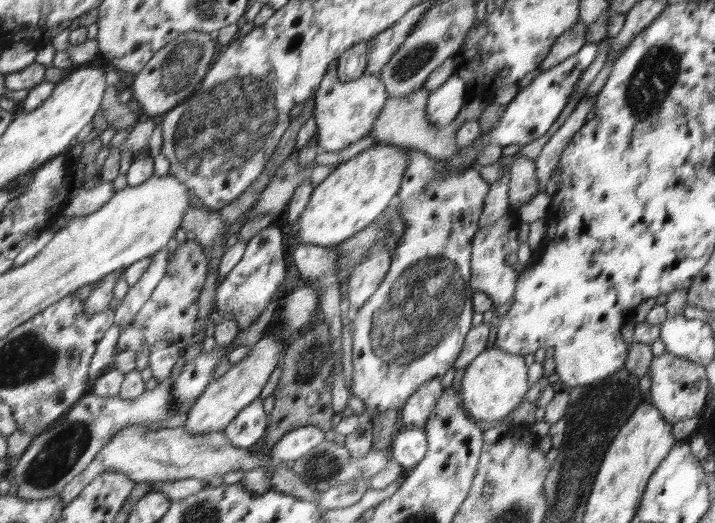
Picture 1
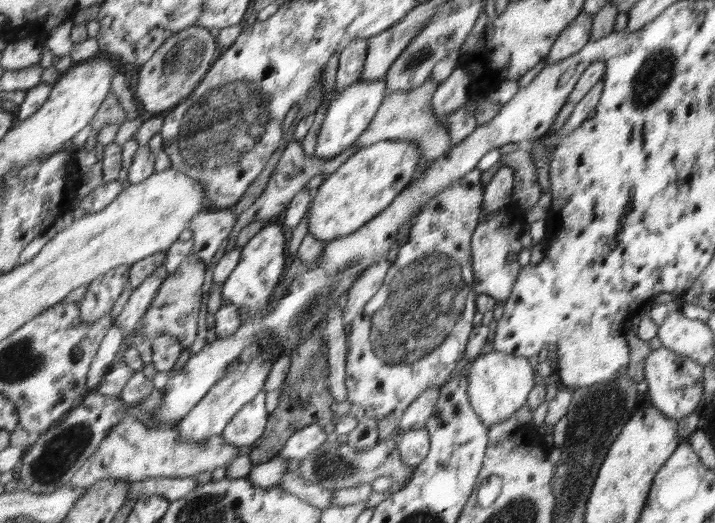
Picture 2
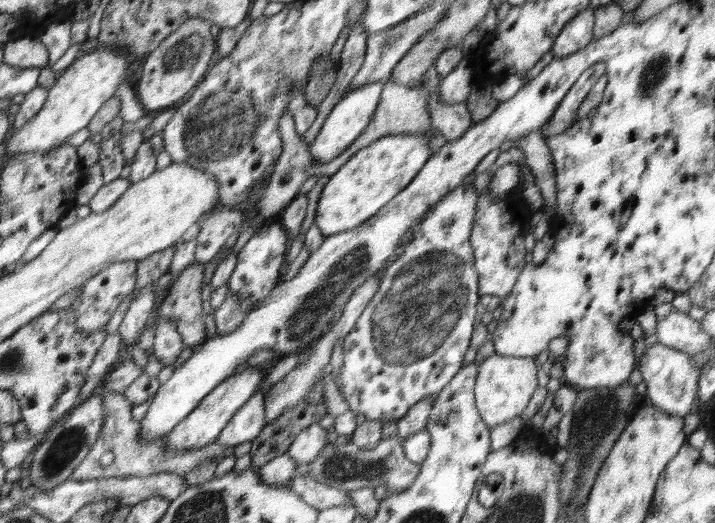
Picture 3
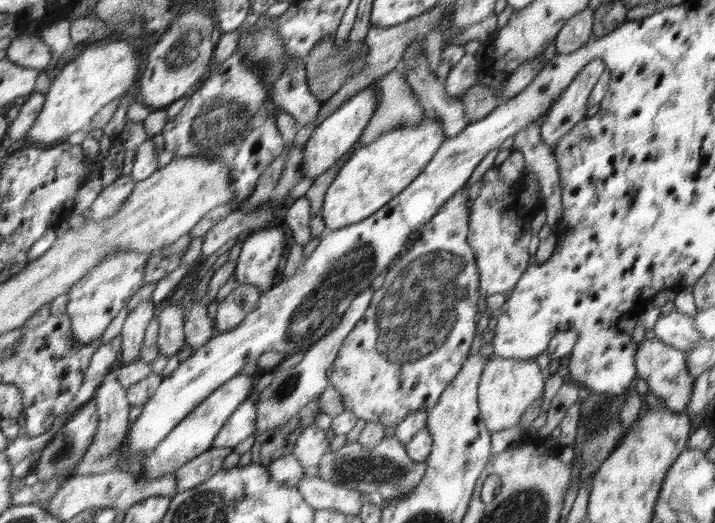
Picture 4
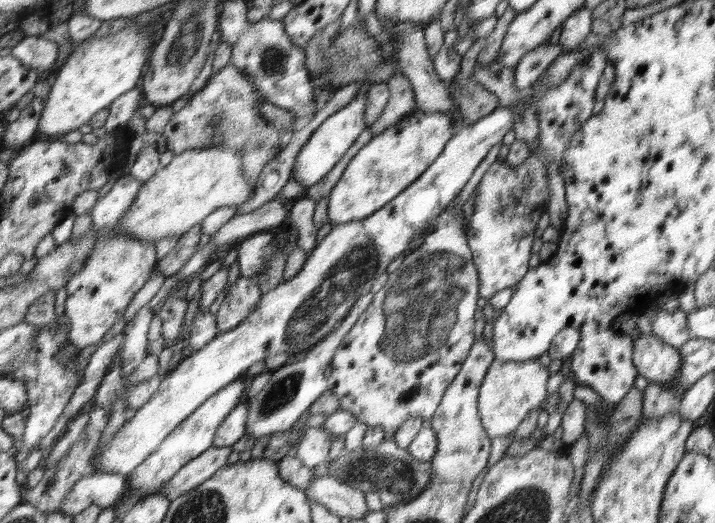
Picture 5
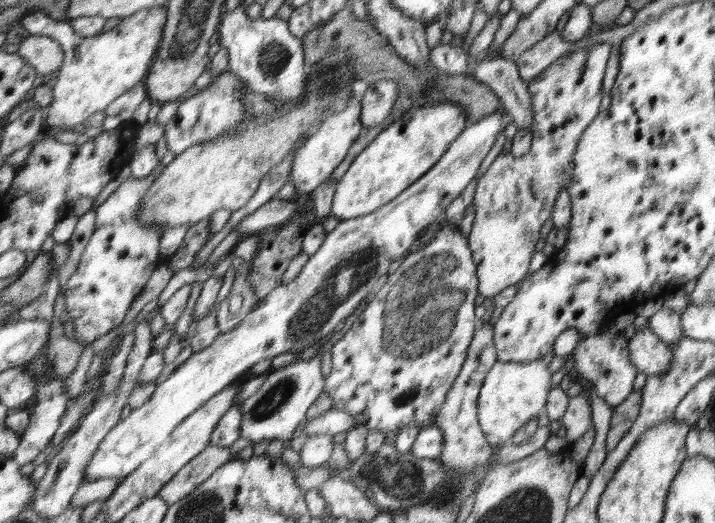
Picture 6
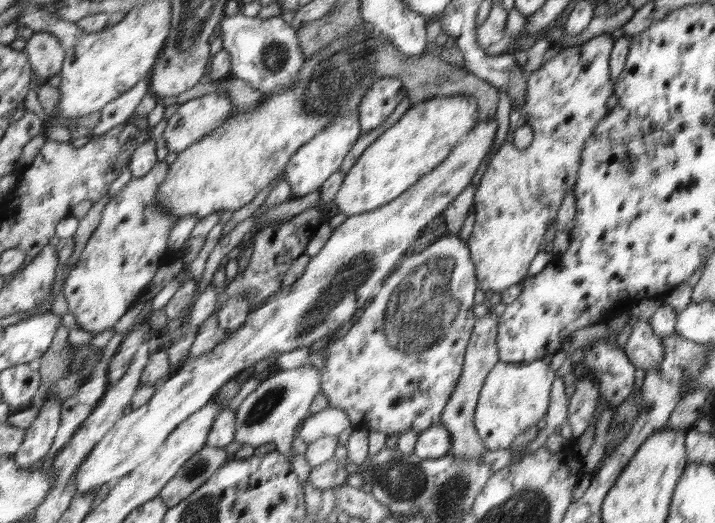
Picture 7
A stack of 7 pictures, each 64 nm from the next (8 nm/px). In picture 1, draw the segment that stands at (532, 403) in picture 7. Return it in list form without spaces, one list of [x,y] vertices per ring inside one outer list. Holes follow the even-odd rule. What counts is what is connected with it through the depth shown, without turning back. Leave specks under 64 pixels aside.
[[[496,348],[484,350],[466,368],[462,380],[463,405],[474,418],[491,423],[500,422],[512,410],[516,410],[528,392],[528,368],[520,356]]]

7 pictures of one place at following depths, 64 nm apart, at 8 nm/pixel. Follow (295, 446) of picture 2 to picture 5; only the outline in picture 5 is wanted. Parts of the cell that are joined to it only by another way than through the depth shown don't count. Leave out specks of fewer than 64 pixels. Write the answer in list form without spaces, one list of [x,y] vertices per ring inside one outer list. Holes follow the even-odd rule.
[[[309,428],[303,432],[293,455],[301,461],[302,465],[313,468],[328,459],[328,451],[333,439],[334,437],[323,429]]]

